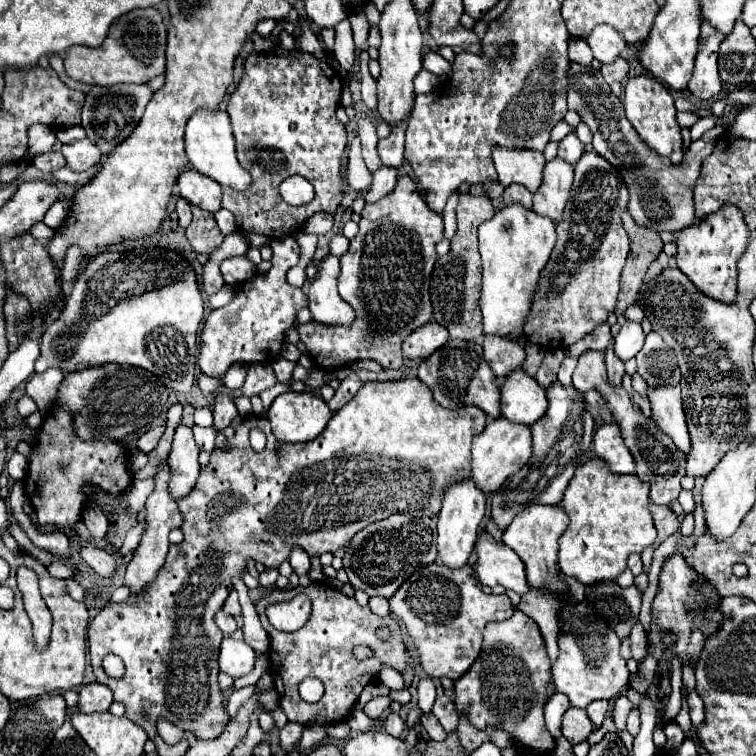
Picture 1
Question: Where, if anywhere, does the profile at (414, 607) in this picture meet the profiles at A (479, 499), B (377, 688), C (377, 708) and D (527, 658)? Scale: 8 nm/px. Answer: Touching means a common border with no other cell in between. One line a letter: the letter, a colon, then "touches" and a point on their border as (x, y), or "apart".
A: touches (450, 566)
B: apart
C: apart
D: touches (481, 643)

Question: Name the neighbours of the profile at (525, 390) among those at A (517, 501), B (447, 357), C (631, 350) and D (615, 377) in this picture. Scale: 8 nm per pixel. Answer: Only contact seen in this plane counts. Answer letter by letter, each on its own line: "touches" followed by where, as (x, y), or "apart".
A: touches (545, 410)
B: touches (499, 399)
C: apart
D: apart

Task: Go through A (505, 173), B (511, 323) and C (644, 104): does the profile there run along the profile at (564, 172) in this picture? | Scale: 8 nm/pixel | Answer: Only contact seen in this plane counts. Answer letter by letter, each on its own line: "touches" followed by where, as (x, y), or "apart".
A: touches (541, 176)
B: touches (543, 214)
C: apart

